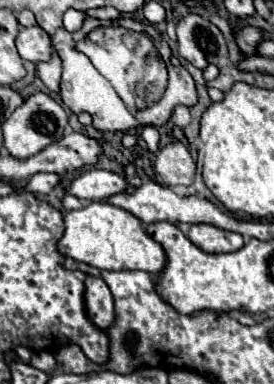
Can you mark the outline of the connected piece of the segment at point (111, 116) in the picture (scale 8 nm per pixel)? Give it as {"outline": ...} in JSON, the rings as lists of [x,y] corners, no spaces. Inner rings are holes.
{"outline":[[[87,17],[82,30],[68,34],[64,28],[60,28],[52,36],[52,44],[54,44],[54,48],[62,60],[62,102],[74,114],[80,114],[80,112],[92,114],[92,126],[100,132],[126,132],[130,128],[136,128],[134,126],[134,114],[128,112],[128,108],[124,106],[124,102],[120,100],[118,94],[112,94],[112,86],[104,80],[104,76],[100,72],[96,72],[96,68],[92,66],[88,56],[76,50],[76,40],[82,40],[84,34],[90,33],[97,26],[97,19]]]}

